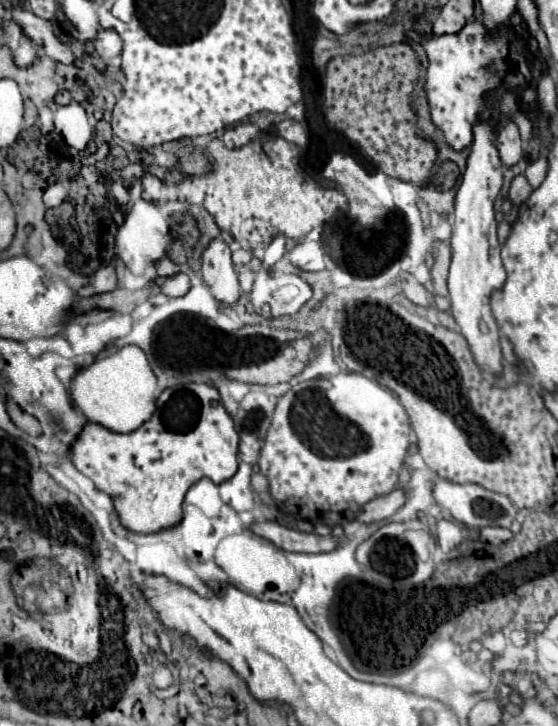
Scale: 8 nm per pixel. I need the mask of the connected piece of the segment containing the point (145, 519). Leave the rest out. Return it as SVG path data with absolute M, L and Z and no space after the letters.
M186 384L164 390L156 400L156 412L138 430L130 434L116 434L100 424L84 424L76 440L70 444L70 462L78 472L88 476L96 490L112 496L120 524L138 534L154 534L176 526L182 520L182 502L188 488L208 478L222 484L238 470L238 434L228 416L220 394L208 384Z

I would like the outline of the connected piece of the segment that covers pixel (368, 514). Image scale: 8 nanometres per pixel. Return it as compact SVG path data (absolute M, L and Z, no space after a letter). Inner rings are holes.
M394 490L394 492L386 494L386 496L380 496L380 498L370 500L370 502L358 512L356 520L366 522L366 524L386 520L386 518L390 518L404 502L406 502L404 492L402 492L402 490Z

